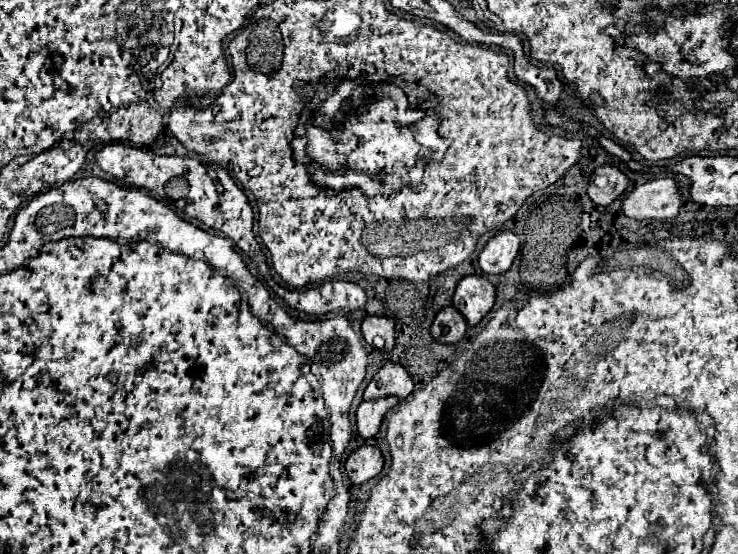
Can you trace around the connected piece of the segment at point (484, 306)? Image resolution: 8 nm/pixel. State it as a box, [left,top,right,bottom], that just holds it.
[453,276,495,326]

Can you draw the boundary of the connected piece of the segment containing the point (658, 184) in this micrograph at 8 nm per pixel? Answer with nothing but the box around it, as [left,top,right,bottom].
[621,178,679,220]

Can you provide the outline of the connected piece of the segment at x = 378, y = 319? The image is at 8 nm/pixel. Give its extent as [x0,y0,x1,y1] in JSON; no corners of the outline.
[361,316,395,350]

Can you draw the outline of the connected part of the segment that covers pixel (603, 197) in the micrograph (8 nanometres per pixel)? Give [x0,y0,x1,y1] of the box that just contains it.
[587,166,629,206]

